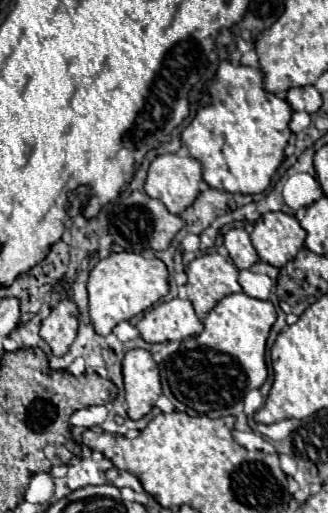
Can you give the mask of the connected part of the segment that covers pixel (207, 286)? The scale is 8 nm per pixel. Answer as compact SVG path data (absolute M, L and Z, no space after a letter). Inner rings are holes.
M205 253L195 257L187 269L187 299L191 301L197 315L207 315L225 295L239 293L237 267L227 255Z

